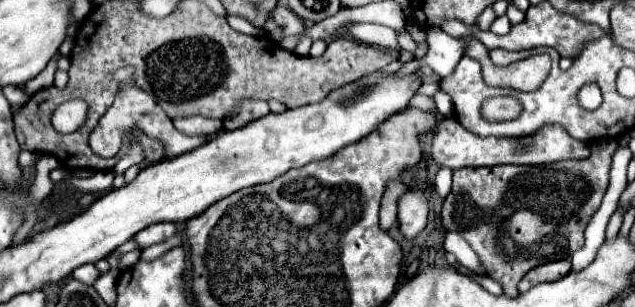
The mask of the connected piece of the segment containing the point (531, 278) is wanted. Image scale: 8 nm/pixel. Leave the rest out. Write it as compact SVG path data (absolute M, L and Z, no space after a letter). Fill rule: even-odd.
M559 259L559 261L549 261L545 265L539 265L535 269L531 269L519 283L519 291L527 291L531 287L535 287L539 281L555 281L559 277L563 277L563 273L571 271L571 261L569 259Z

